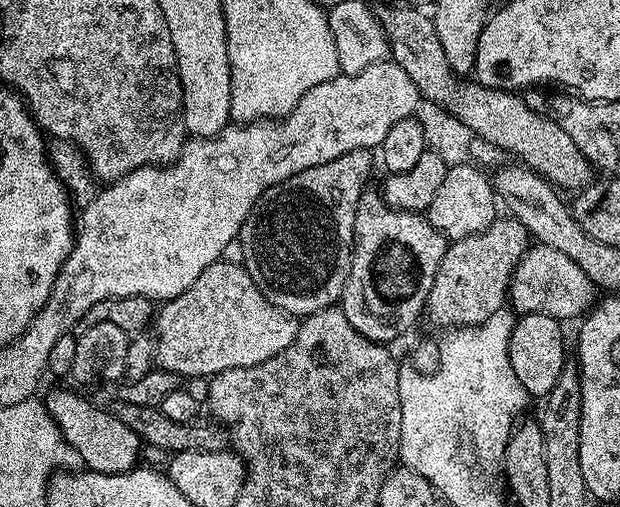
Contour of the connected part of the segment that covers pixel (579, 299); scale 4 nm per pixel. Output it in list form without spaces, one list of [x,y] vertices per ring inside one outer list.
[[[536,243],[529,246],[522,261],[518,261],[507,298],[517,316],[542,313],[561,321],[579,320],[597,302],[598,288],[586,273],[582,273],[582,269],[578,269],[578,265],[574,265],[574,261],[570,261],[570,257],[566,257],[566,253],[550,249],[550,245]]]

